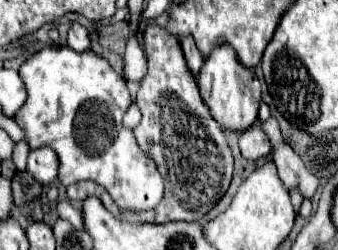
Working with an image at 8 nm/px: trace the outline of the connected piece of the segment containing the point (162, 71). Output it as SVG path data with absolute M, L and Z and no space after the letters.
M149 26L143 40L147 48L147 74L141 80L141 88L135 100L141 108L143 120L133 132L141 150L147 152L159 168L165 184L163 200L161 204L157 204L157 208L149 212L123 212L115 206L113 198L105 194L105 190L95 182L69 184L67 196L79 202L89 196L97 196L103 206L119 220L151 224L167 224L179 220L197 222L219 202L219 198L223 198L229 188L233 174L231 148L225 140L223 130L213 120L209 108L201 100L195 78L185 66L183 50L179 48L177 40L173 40L173 36L169 36L161 26Z

